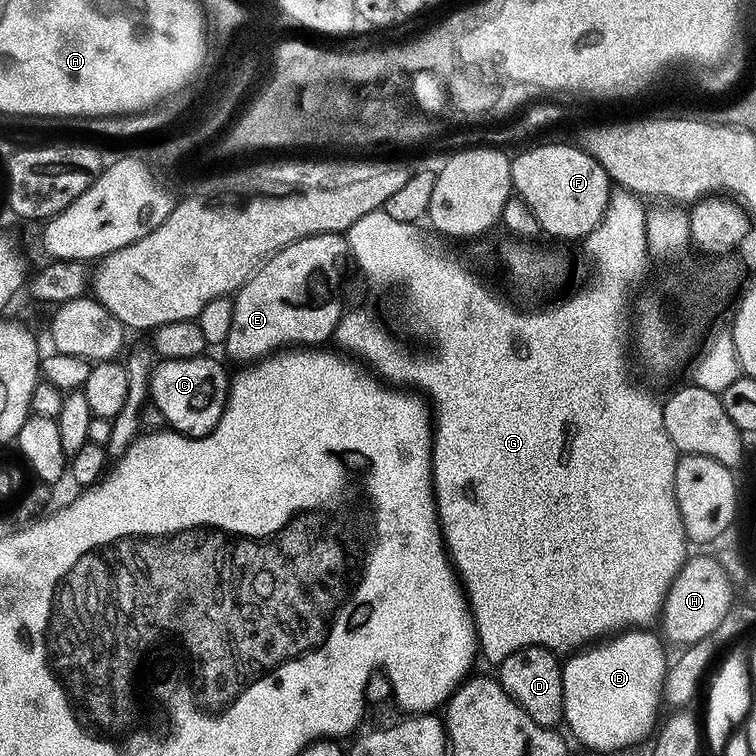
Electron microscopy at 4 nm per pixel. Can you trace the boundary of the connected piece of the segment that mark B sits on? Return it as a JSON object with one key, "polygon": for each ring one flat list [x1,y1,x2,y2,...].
{"polygon":[[622,630,601,642,577,649,563,661,563,721,586,747,598,752,616,752,642,741,655,731,660,718,658,710,664,700,664,682,670,660,666,658,667,647,663,639,655,631,648,631,652,630]]}

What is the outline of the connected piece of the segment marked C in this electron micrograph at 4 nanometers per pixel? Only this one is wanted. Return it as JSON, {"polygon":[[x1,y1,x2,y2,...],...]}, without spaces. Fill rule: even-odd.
{"polygon":[[208,354,188,358,161,359,152,369,152,376,148,379,148,395,151,407,160,411,160,416,165,420,171,431,179,432,181,436,195,438,208,436,218,426,228,401,230,387,230,372,227,372,216,360,211,360]]}

